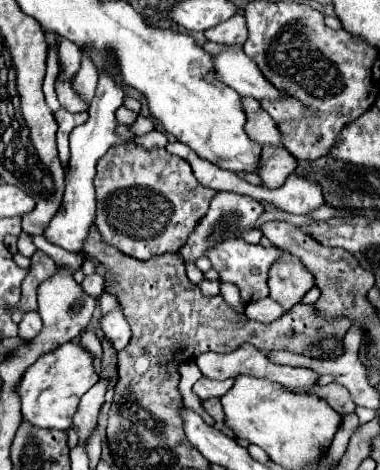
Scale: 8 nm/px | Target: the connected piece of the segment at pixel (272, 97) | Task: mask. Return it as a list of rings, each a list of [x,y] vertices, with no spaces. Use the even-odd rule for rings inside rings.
[[[227,50],[227,52],[217,54],[215,72],[227,86],[237,90],[241,96],[251,96],[259,102],[263,102],[263,100],[277,102],[281,98],[289,98],[287,92],[273,88],[273,84],[269,84],[269,80],[265,80],[261,70],[253,64],[253,60],[249,60],[245,56],[243,50],[239,50],[239,52]]]

